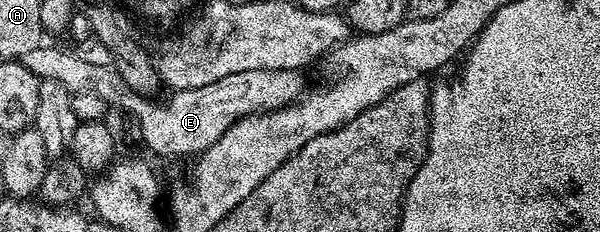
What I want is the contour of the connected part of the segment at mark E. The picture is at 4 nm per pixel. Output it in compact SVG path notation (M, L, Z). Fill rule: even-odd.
M49 44L40 45L35 50L29 50L21 62L40 80L57 81L71 94L79 92L93 93L110 107L121 106L129 115L135 119L139 127L139 136L143 144L151 152L159 156L191 156L204 152L229 126L233 126L238 120L244 120L246 116L254 116L260 112L269 112L276 108L284 108L287 104L293 104L305 91L305 83L300 73L296 70L245 70L241 74L229 74L229 78L221 78L217 82L209 82L209 86L197 86L193 90L175 90L170 93L168 100L155 100L159 98L148 98L133 90L131 86L125 85L119 72L114 67L106 64L91 63L82 55L73 55L65 50L53 48Z

